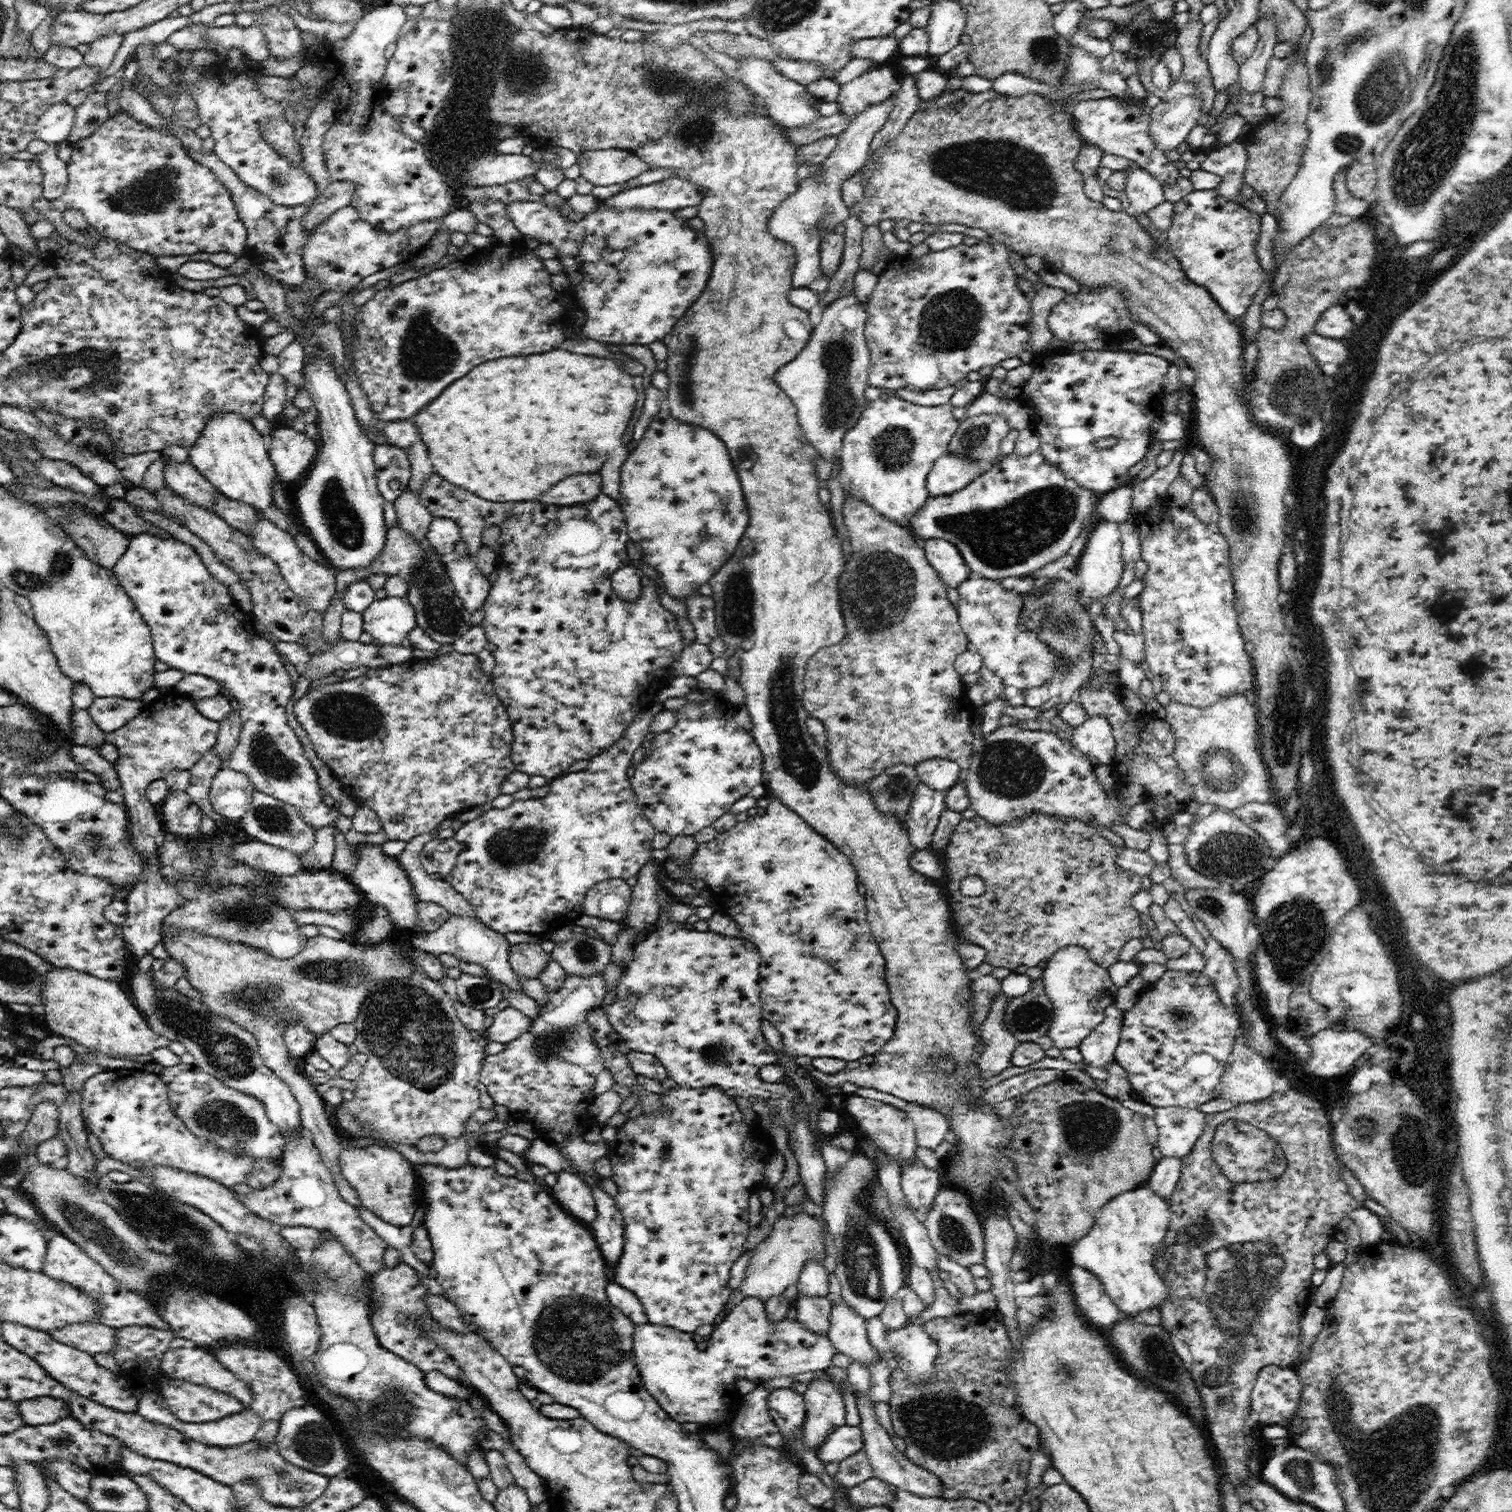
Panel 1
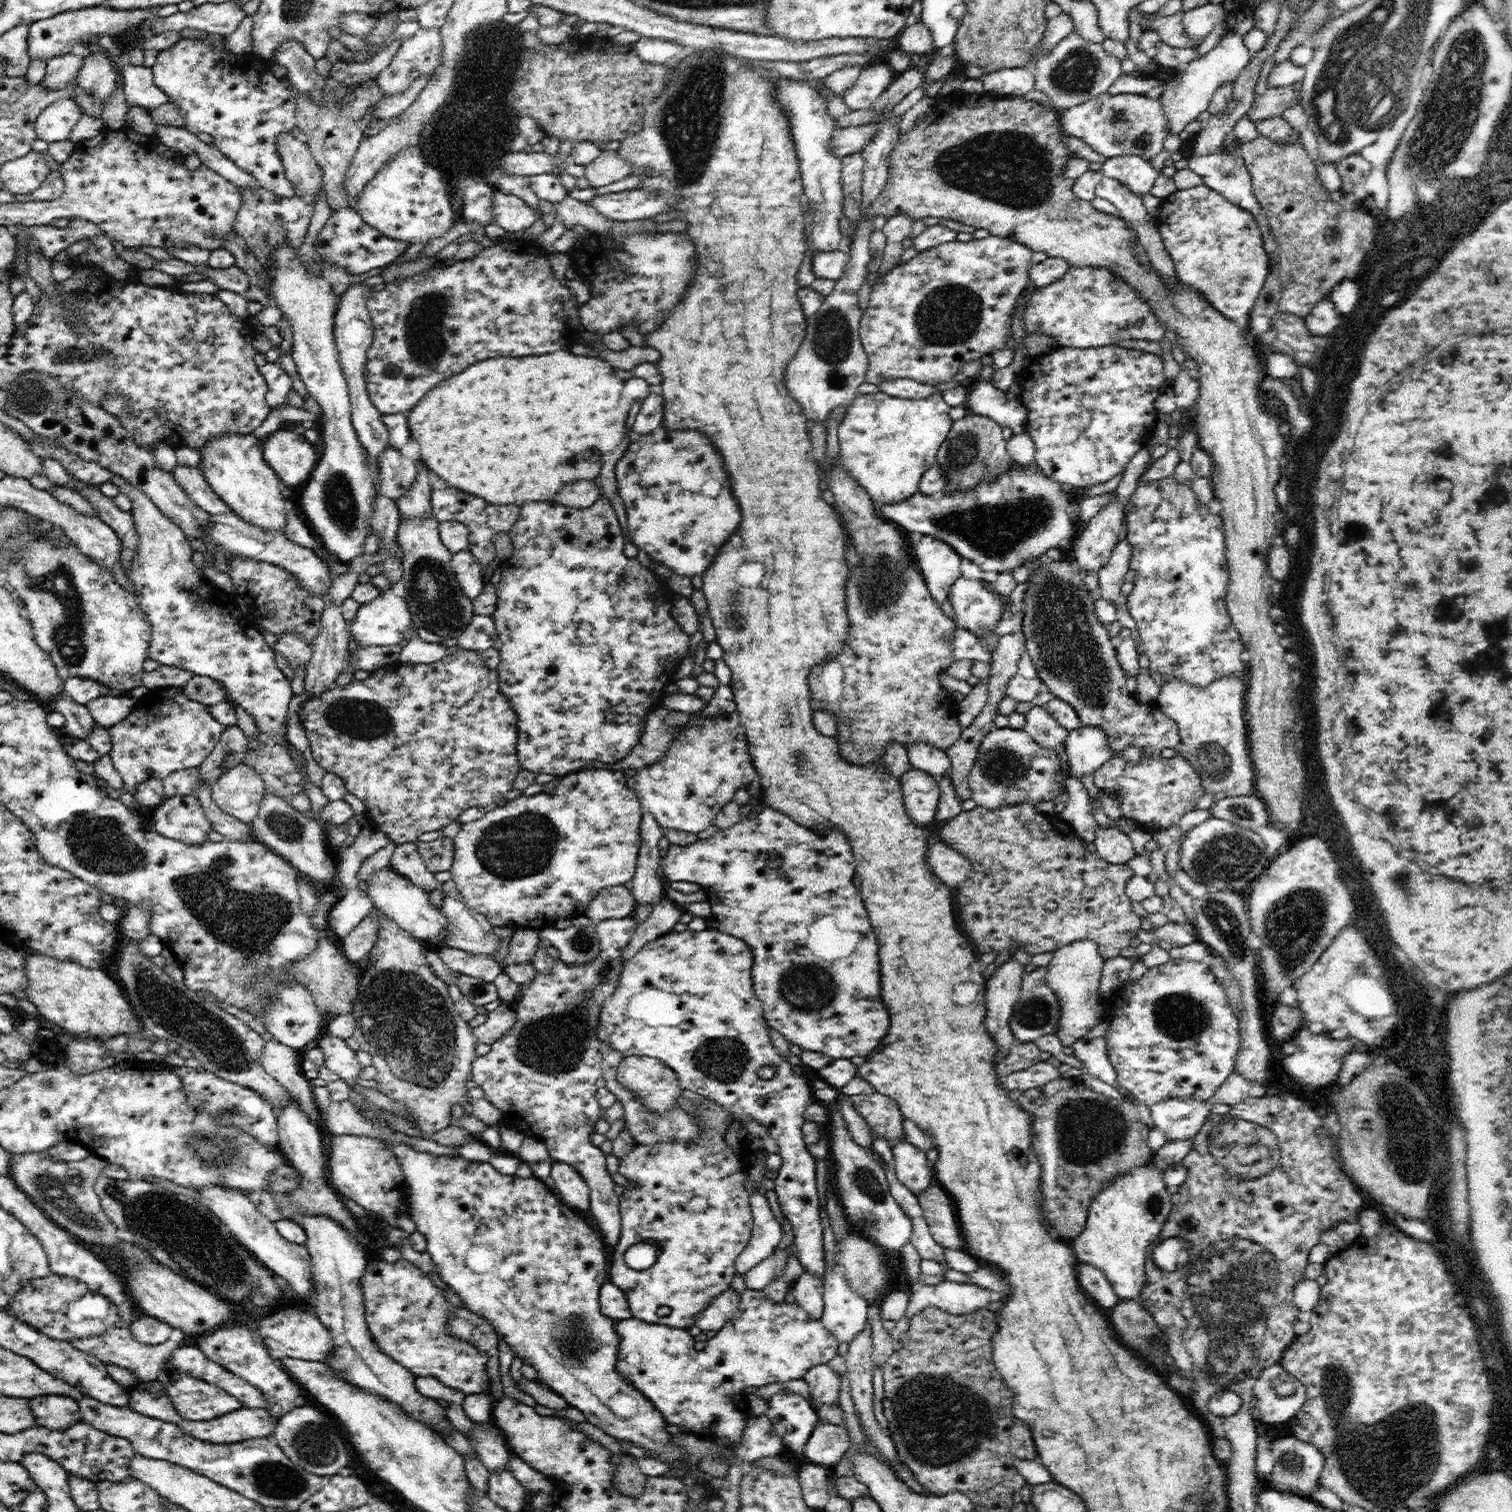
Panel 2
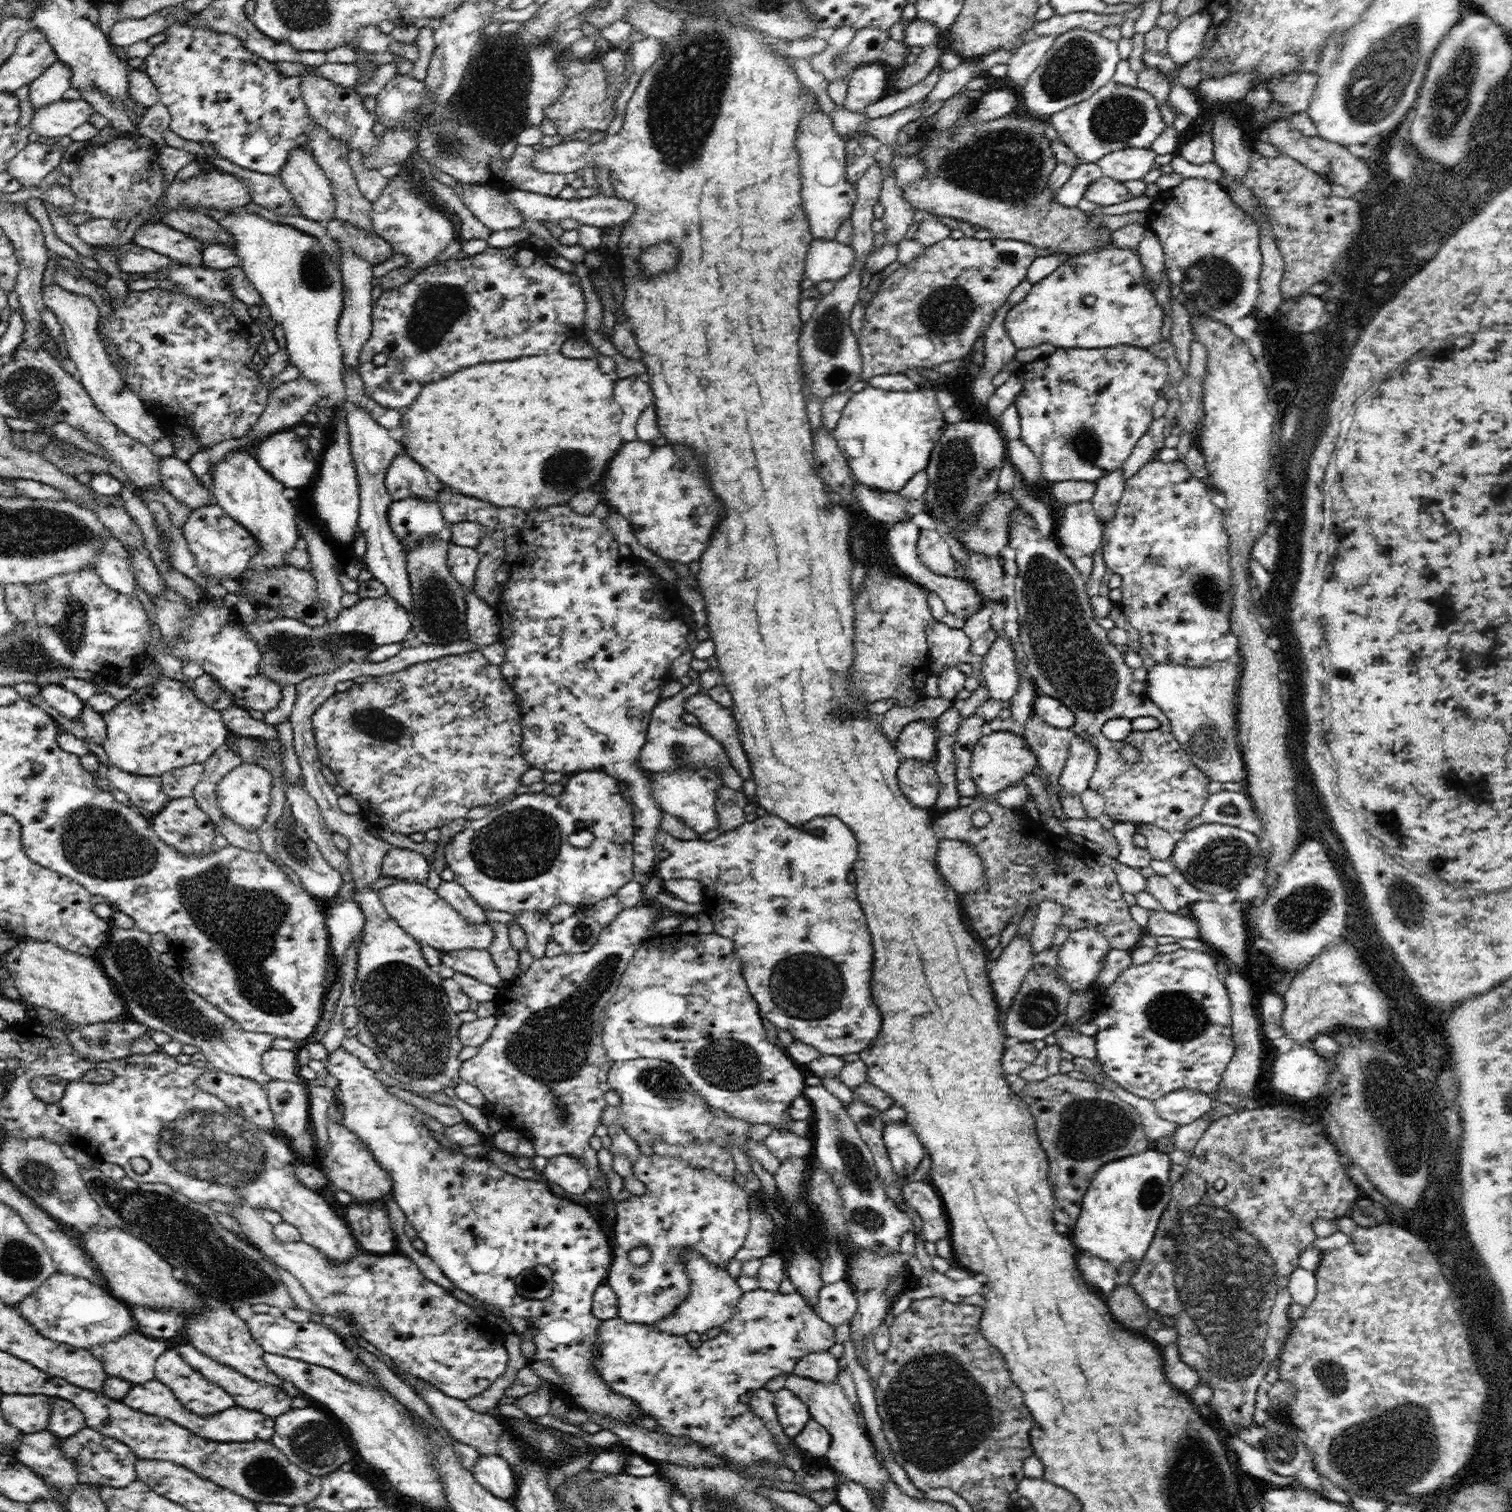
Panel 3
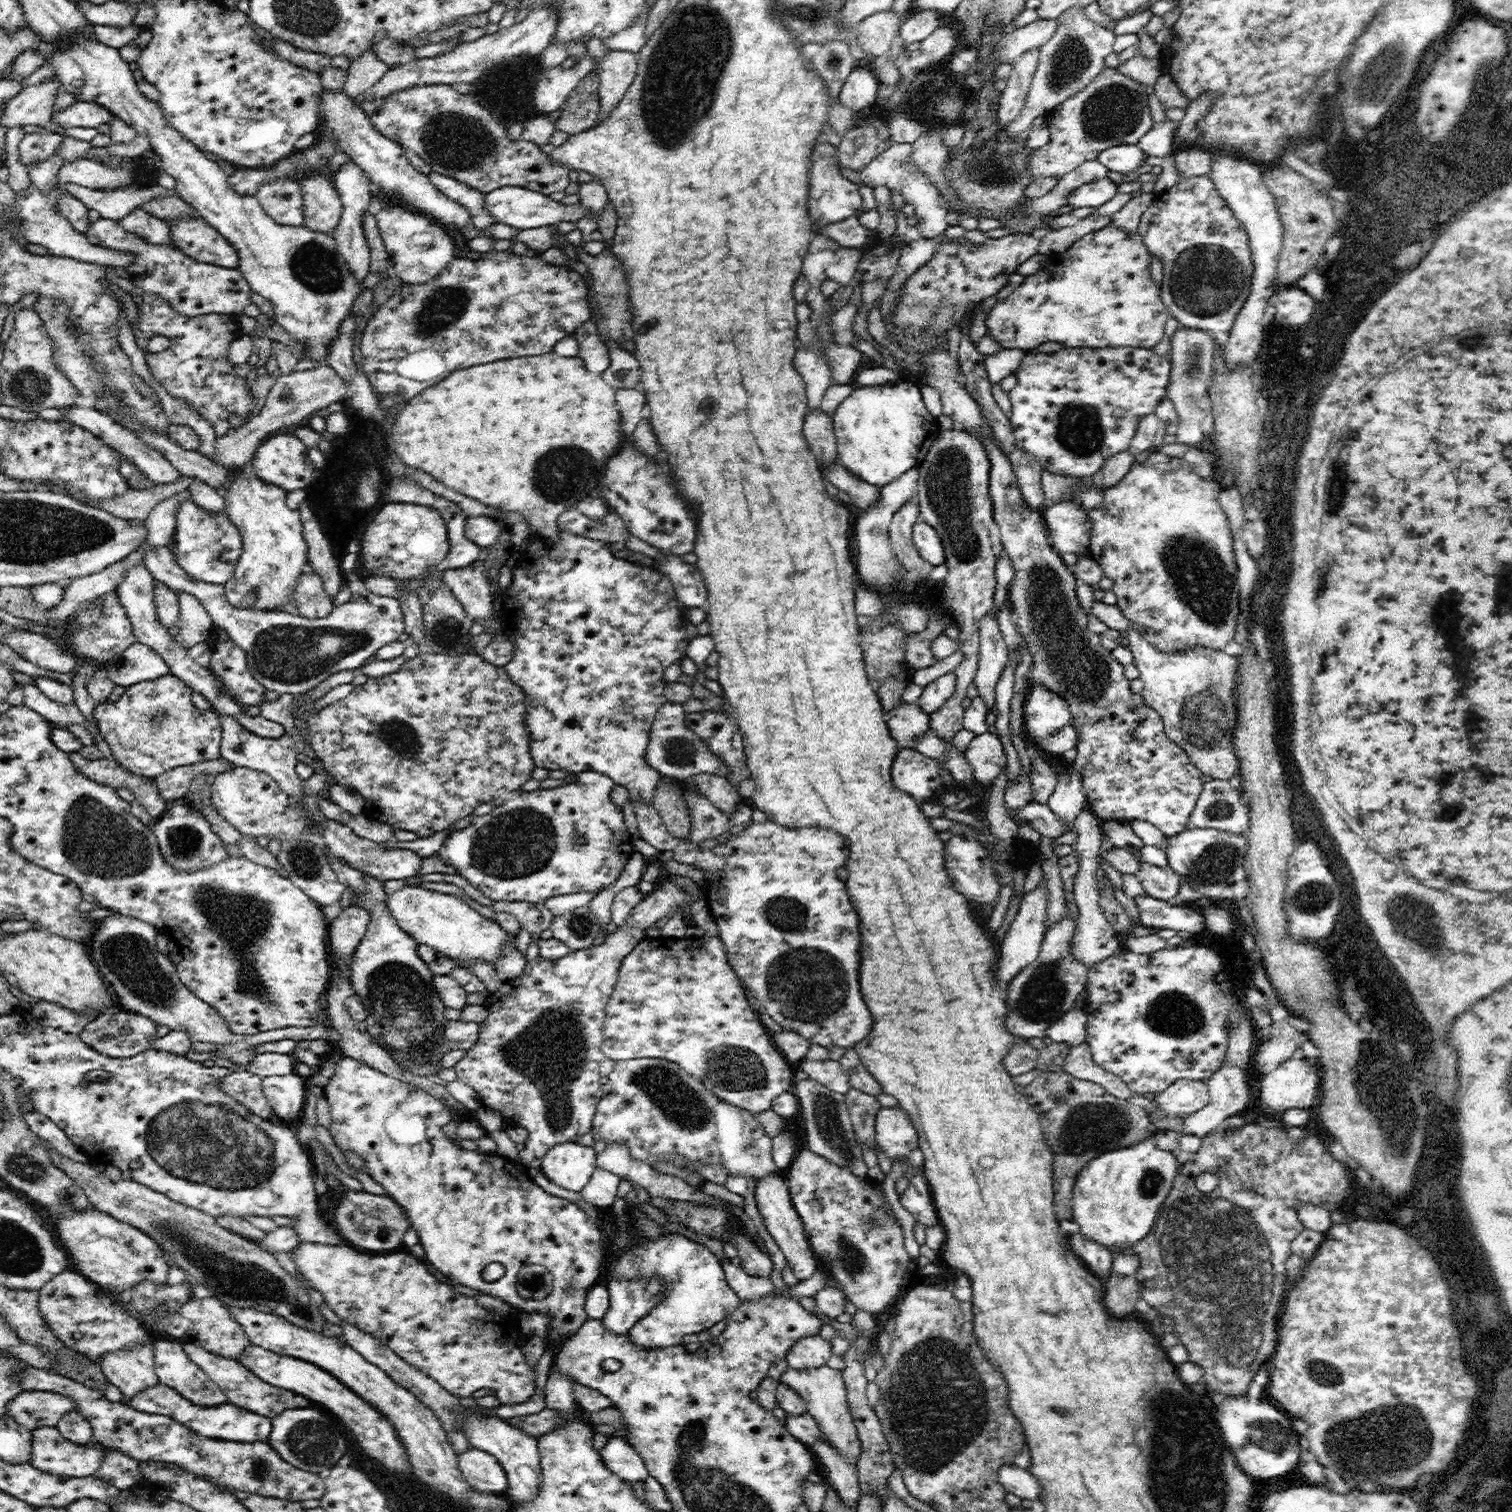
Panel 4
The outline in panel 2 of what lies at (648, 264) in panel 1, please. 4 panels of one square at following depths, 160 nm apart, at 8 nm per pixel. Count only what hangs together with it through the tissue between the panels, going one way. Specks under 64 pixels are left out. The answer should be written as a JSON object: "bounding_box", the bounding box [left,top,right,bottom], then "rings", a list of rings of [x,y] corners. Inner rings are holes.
{"bounding_box":[495,191,698,339],"rings":[[[498,191],[495,194],[495,215],[497,224],[506,231],[520,232],[530,228],[534,222],[540,222],[543,214],[524,199]],[[618,223],[604,226],[602,230],[587,228],[584,234],[572,234],[572,246],[567,250],[566,254],[570,258],[570,267],[574,268],[576,271],[576,278],[582,280],[590,290],[590,300],[579,308],[579,318],[583,332],[585,335],[599,334],[602,337],[605,334],[610,334],[610,332],[622,334],[624,328],[634,328],[634,330],[638,330],[638,334],[641,334],[645,339],[652,336],[658,328],[662,328],[662,324],[668,320],[668,316],[674,312],[674,308],[678,308],[678,304],[684,300],[688,288],[690,288],[692,282],[696,280],[696,268],[698,268],[696,244],[692,242],[692,236],[690,236],[689,232],[672,233],[671,231],[660,230],[623,230],[623,227],[620,227]]]}

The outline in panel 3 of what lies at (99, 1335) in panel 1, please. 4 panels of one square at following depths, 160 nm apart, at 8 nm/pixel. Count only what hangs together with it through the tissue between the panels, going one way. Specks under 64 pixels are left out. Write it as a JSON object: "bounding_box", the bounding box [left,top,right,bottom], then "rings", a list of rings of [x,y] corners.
{"bounding_box":[86,1330,174,1384],"rings":[[[133,1330],[121,1335],[118,1339],[88,1346],[86,1350],[102,1362],[110,1377],[116,1376],[132,1384],[138,1384],[154,1379],[156,1360],[172,1346],[174,1344],[170,1344],[168,1340],[164,1342],[160,1339],[150,1339]]]}

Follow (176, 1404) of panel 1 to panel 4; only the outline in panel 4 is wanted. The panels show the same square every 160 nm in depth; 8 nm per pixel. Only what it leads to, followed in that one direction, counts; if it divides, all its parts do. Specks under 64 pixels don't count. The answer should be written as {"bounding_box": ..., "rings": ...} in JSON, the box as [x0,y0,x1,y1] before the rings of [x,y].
{"bounding_box":[155,1339,228,1408],"rings":[[[166,1339],[157,1342],[155,1373],[158,1382],[172,1386],[192,1404],[212,1408],[228,1402],[224,1392],[212,1384],[202,1369],[186,1356],[181,1342],[176,1344],[166,1342]]]}

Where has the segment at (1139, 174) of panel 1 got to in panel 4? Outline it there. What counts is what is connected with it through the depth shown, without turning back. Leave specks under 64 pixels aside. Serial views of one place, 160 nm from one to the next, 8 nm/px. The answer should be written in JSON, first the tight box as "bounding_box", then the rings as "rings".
{"bounding_box":[1098,145,1148,175],"rings":[[[1122,145],[1105,150],[1098,159],[1110,172],[1124,175],[1147,164],[1148,157],[1138,145]]]}

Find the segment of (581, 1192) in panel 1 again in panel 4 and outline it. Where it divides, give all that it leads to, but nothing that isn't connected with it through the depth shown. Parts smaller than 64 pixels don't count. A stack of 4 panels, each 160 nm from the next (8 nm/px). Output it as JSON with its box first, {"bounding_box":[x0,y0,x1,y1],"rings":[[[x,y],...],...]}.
{"bounding_box":[540,1143,596,1193],"rings":[[[566,1143],[546,1153],[540,1169],[554,1184],[576,1193],[590,1182],[596,1166],[594,1147]]]}

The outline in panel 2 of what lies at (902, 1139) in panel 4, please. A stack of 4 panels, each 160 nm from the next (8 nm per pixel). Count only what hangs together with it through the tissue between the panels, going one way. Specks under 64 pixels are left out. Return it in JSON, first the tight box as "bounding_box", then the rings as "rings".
{"bounding_box":[893,1140,937,1197],"rings":[[[904,1140],[893,1148],[893,1155],[894,1172],[898,1180],[914,1196],[918,1197],[919,1194],[928,1191],[937,1182],[934,1169],[928,1166],[925,1152],[914,1148]]]}

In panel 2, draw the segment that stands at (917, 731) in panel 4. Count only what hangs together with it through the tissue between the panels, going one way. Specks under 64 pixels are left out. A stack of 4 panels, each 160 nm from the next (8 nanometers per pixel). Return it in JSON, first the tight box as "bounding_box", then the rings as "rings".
{"bounding_box":[909,745,951,782],"rings":[[[914,745],[909,750],[909,757],[914,769],[928,773],[938,782],[949,776],[951,760],[946,751],[928,745]]]}

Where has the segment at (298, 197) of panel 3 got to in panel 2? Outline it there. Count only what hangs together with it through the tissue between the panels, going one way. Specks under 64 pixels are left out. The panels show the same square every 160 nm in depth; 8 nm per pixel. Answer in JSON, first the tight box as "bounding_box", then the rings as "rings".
{"bounding_box":[274,130,323,199],"rings":[[[282,130],[280,134],[276,134],[274,143],[287,177],[299,190],[299,196],[308,199],[312,194],[316,194],[316,190],[323,186],[323,178],[308,144],[292,136],[290,130]]]}

